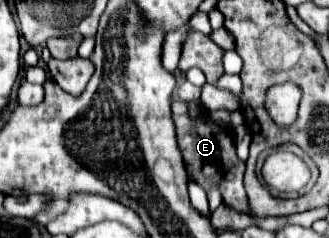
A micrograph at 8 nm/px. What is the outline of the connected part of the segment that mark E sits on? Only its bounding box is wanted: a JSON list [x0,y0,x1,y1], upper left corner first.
[172,99,250,215]

